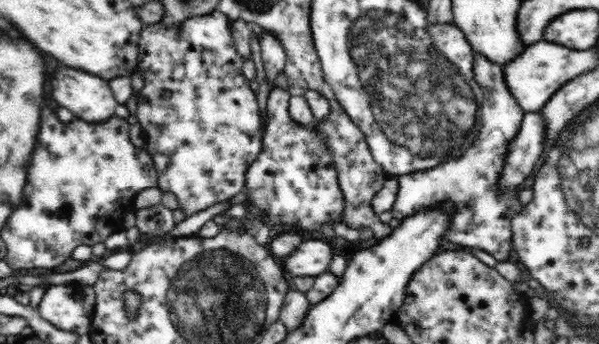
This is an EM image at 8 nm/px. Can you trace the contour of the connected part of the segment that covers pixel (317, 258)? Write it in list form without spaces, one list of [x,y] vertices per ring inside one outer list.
[[[310,238],[299,244],[292,255],[279,260],[281,267],[291,280],[296,276],[318,276],[330,270],[334,254],[324,238]]]

